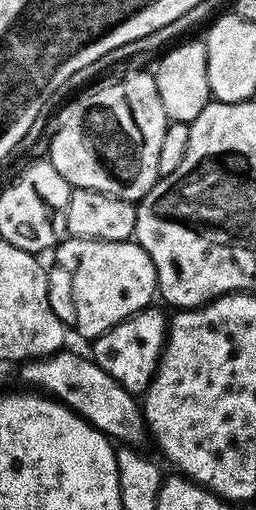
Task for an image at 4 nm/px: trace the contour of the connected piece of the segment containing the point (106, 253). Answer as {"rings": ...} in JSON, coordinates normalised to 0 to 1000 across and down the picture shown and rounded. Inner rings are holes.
{"rings":[[[289,469],[285,494],[301,500],[301,520],[285,525],[285,620],[301,625],[301,651],[316,659],[348,659],[344,663],[375,663],[402,657],[426,643],[445,643],[465,631],[480,631],[504,620],[520,620],[535,612],[555,612],[566,604],[586,602],[602,594],[613,580],[613,539],[605,537],[605,522],[590,514],[590,506],[563,490],[535,480],[516,469],[496,471],[309,471]]]}

